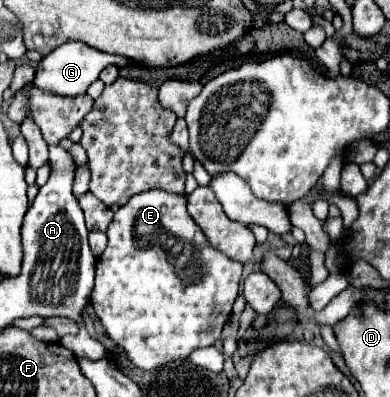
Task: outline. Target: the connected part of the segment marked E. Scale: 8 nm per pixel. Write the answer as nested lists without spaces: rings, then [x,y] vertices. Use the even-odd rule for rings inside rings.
[[[151,189],[151,191],[143,191],[131,197],[129,203],[123,205],[115,213],[111,225],[107,227],[107,237],[109,237],[107,249],[97,259],[97,275],[95,275],[95,287],[91,293],[91,305],[101,325],[105,327],[107,335],[127,353],[129,361],[135,367],[143,371],[153,371],[171,361],[187,359],[195,349],[209,347],[221,337],[221,331],[231,315],[235,297],[239,293],[243,265],[239,261],[229,259],[225,253],[209,245],[207,237],[201,233],[201,229],[197,229],[197,223],[187,213],[185,195],[173,195],[161,189]],[[163,233],[175,235],[175,239],[181,241],[181,245],[183,243],[193,245],[195,249],[193,257],[201,261],[199,279],[185,283],[179,277],[173,263],[175,259],[173,251],[167,251],[161,245]]]

